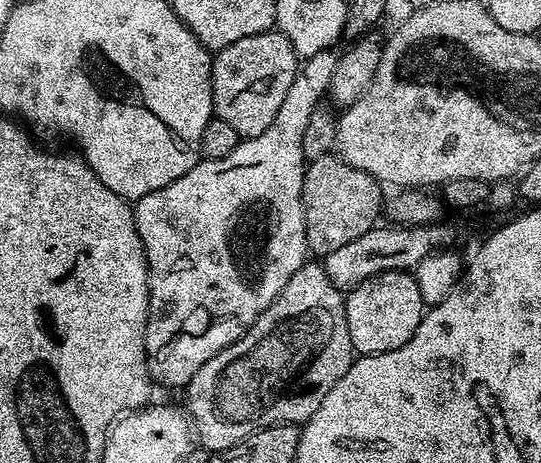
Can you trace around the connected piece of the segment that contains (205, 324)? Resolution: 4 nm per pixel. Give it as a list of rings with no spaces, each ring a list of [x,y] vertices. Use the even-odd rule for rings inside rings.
[[[332,49],[316,53],[314,57],[302,60],[299,70],[295,72],[293,77],[293,85],[289,85],[289,93],[285,93],[285,101],[281,101],[281,109],[277,109],[277,117],[273,121],[273,125],[269,125],[269,129],[265,129],[265,133],[261,133],[252,139],[240,141],[237,149],[233,149],[233,153],[229,153],[229,157],[221,157],[220,159],[200,158],[199,162],[193,165],[193,169],[189,169],[189,173],[177,177],[177,181],[165,185],[165,189],[157,189],[153,193],[141,197],[134,204],[135,224],[137,225],[137,233],[143,242],[143,252],[147,258],[147,280],[149,281],[149,317],[147,318],[147,332],[143,344],[147,350],[147,372],[158,386],[160,383],[163,387],[186,388],[187,383],[193,377],[193,373],[197,373],[197,369],[201,369],[201,365],[205,365],[205,361],[209,361],[209,357],[221,353],[221,349],[225,349],[230,343],[236,343],[254,325],[256,317],[279,296],[281,289],[285,289],[289,277],[293,277],[295,270],[305,261],[305,240],[303,238],[303,173],[305,170],[303,134],[305,133],[305,125],[309,125],[311,115],[320,106],[319,98],[322,95],[324,98],[328,94],[333,69],[337,69],[339,57],[340,52]],[[257,199],[271,201],[273,209],[277,209],[277,211],[271,211],[267,219],[235,219],[235,215],[241,215],[241,211],[237,211],[241,207],[241,203],[249,203],[249,201],[257,201]]]

